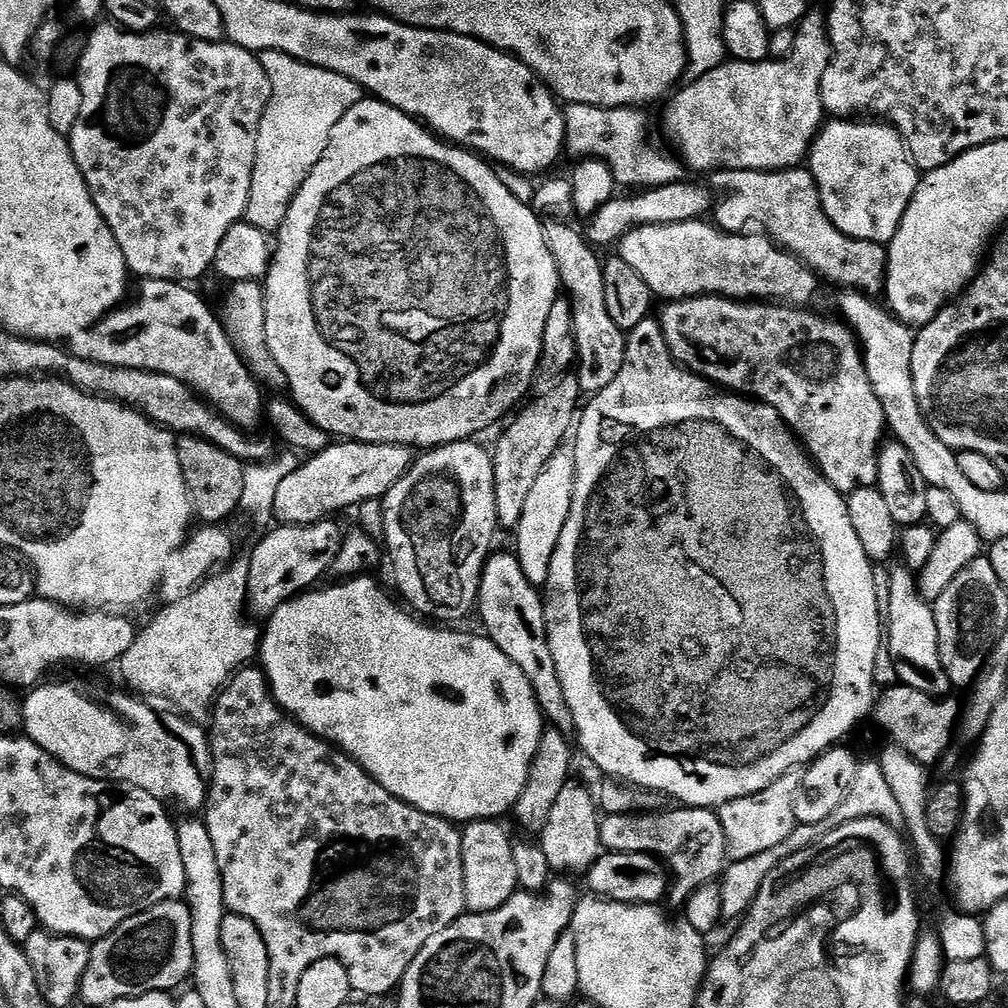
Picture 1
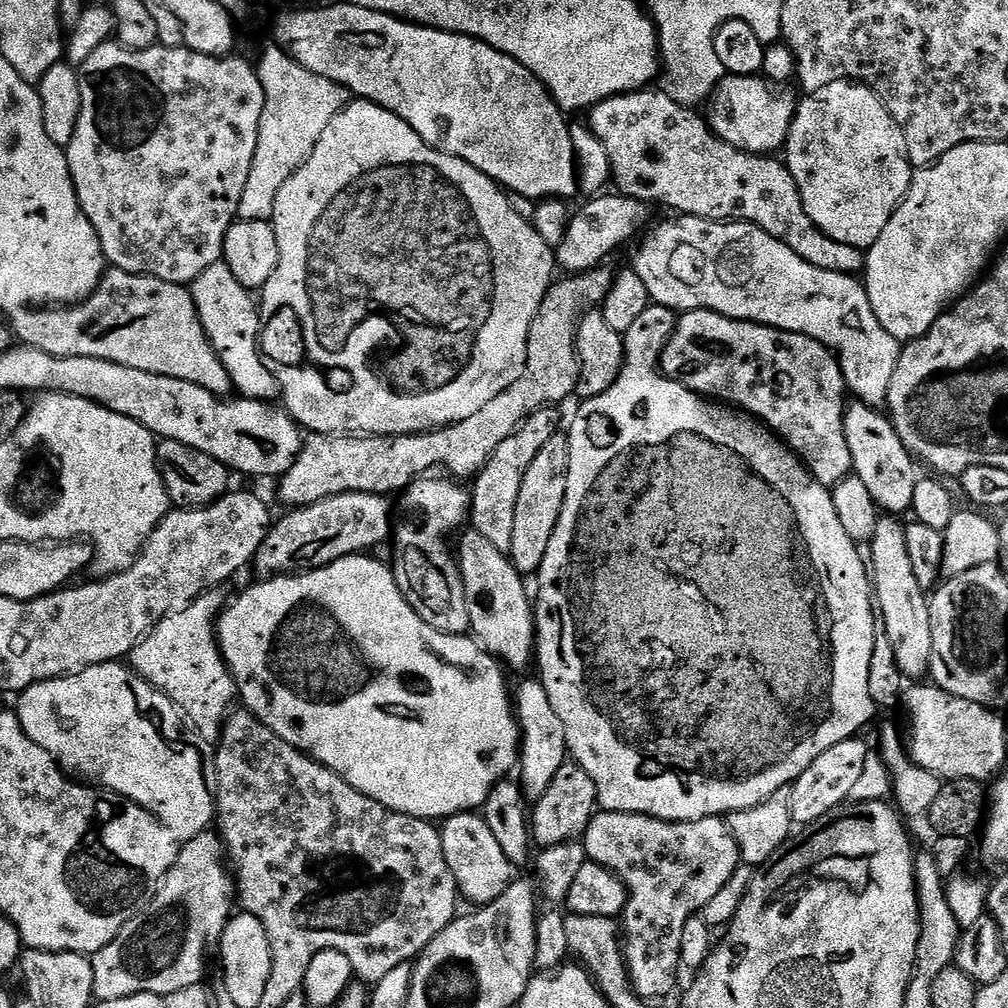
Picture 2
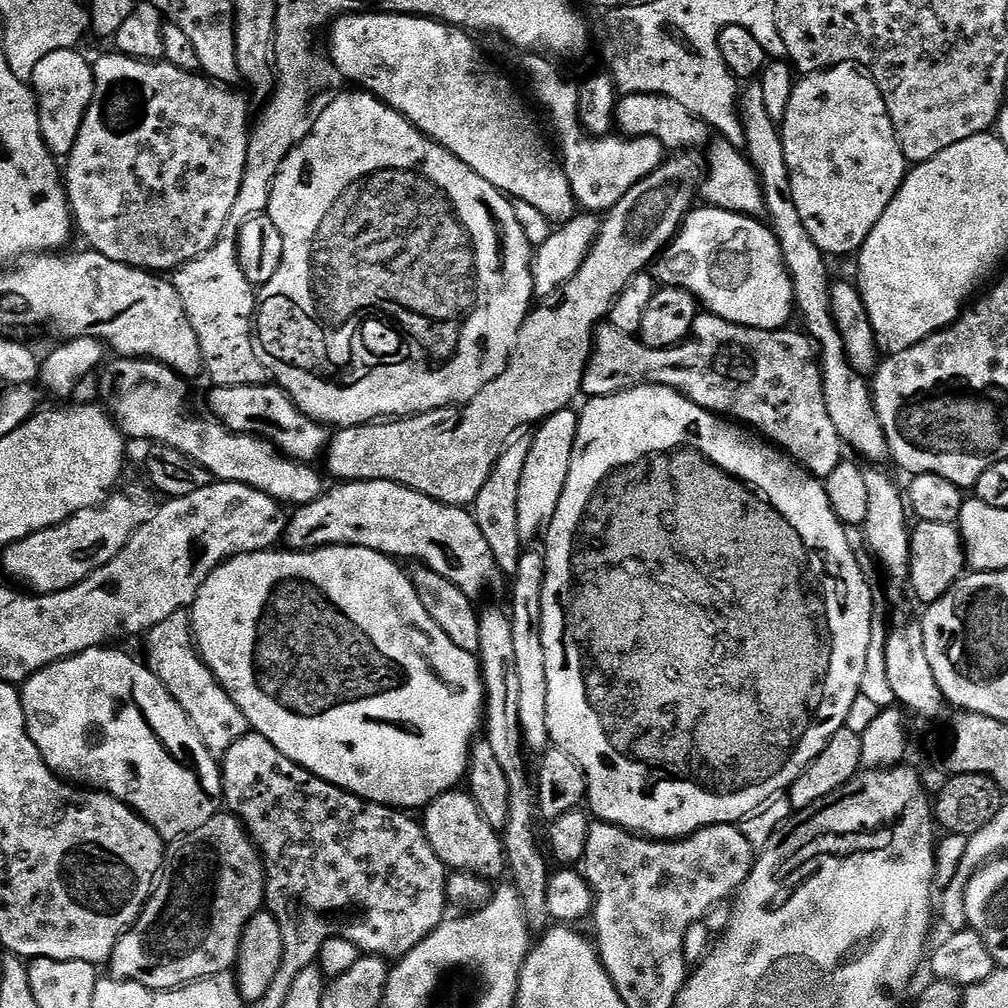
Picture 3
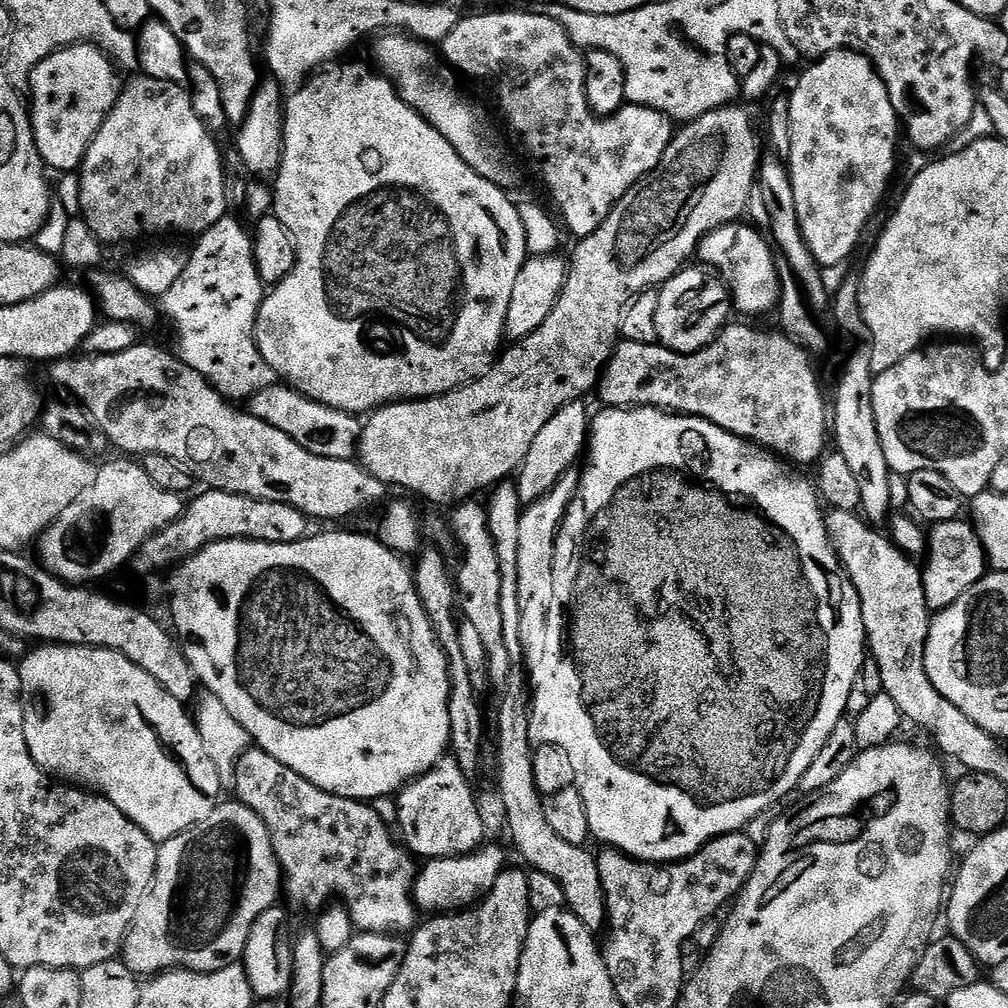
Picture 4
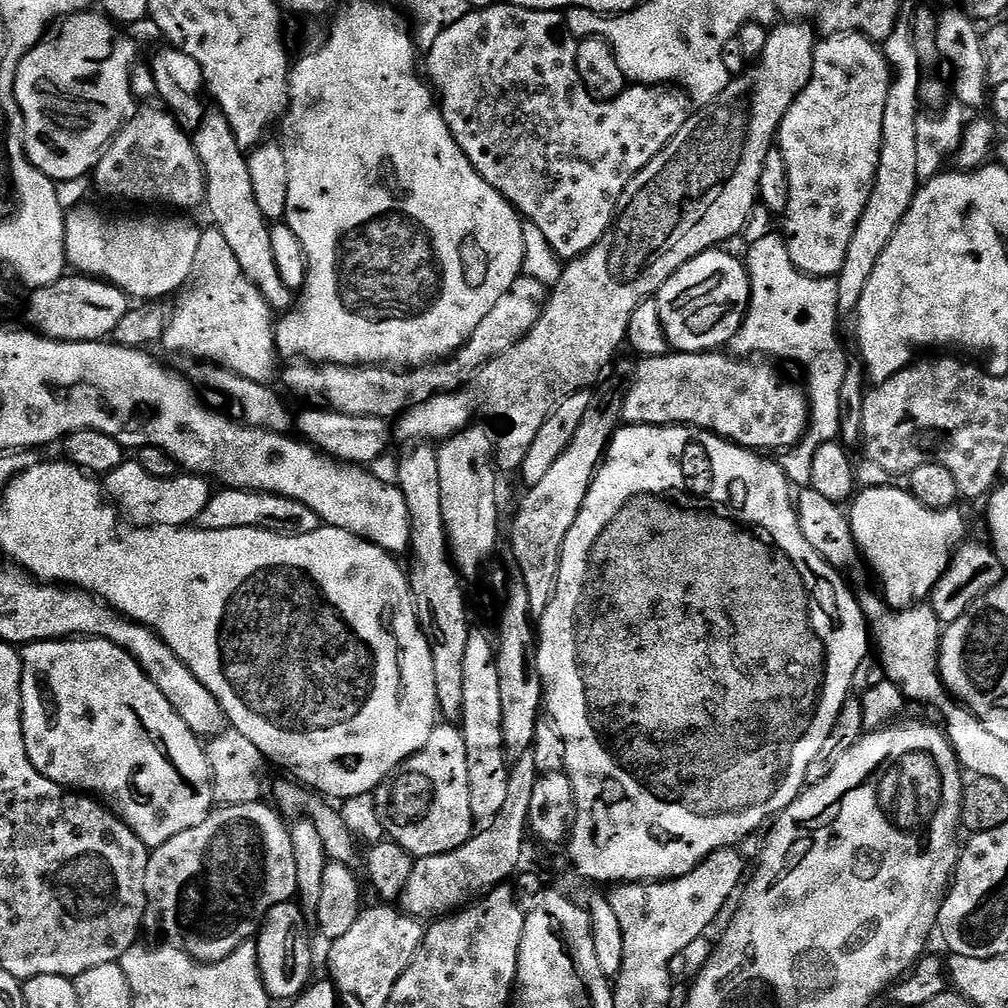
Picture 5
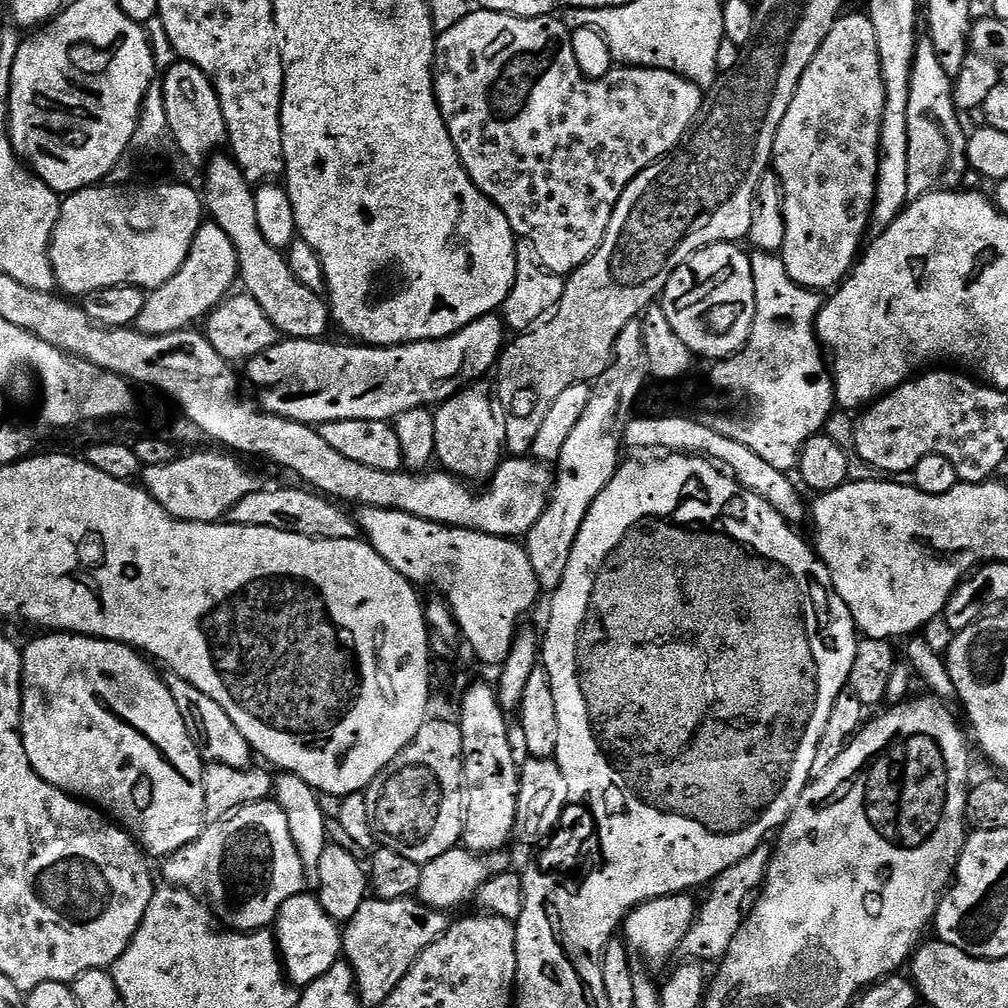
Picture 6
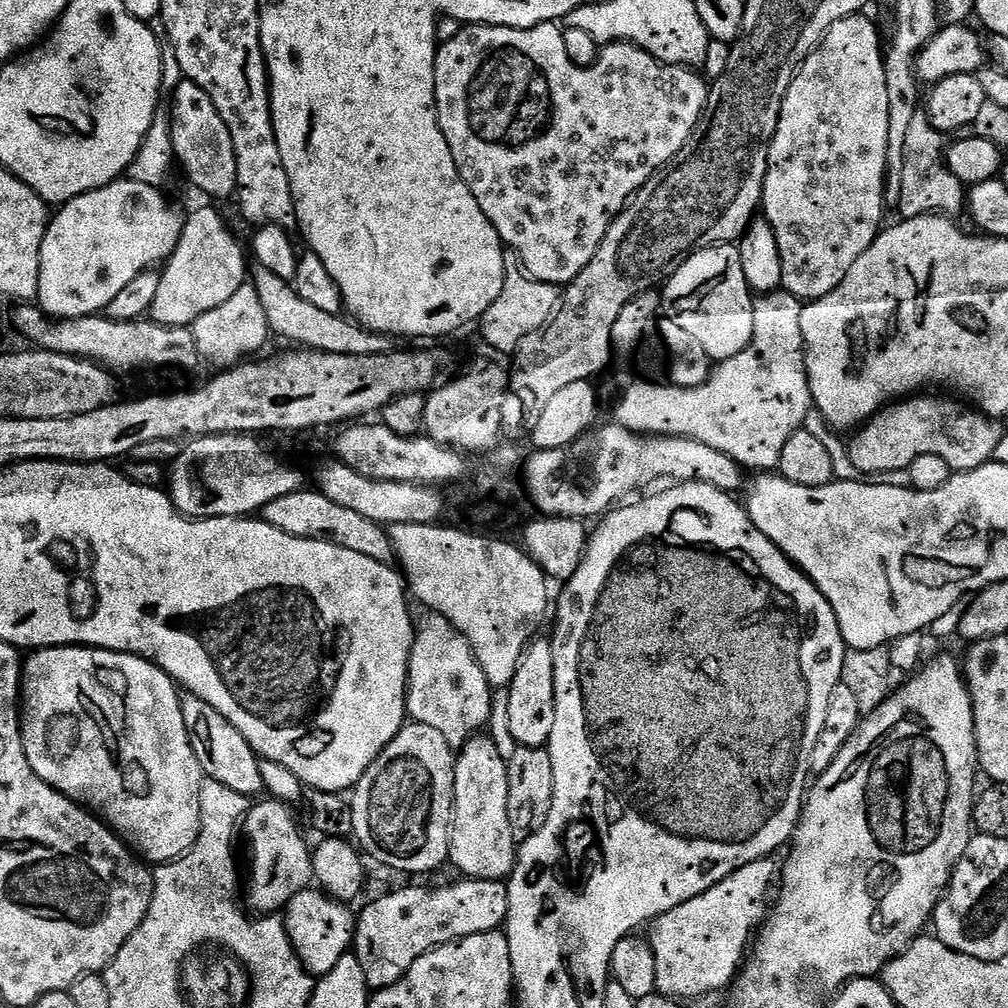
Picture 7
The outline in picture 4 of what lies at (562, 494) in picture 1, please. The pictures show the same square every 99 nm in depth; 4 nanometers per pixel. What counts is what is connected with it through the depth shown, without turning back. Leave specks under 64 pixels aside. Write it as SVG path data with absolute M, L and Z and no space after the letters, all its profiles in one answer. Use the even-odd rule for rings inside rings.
M577 402L562 406L540 433L534 437L533 444L522 462L514 483L521 501L525 505L533 504L543 498L568 471L577 467L576 459L583 457L590 435L590 411L587 403Z

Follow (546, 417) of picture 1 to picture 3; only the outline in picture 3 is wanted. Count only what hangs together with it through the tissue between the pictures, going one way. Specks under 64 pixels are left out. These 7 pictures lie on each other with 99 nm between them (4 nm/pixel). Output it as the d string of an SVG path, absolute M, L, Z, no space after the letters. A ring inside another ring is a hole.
M517 438L508 445L508 449L498 458L486 486L478 490L474 505L474 515L478 530L490 542L490 550L505 577L512 578L519 568L522 553L522 541L518 534L518 486L522 486L522 469L526 467L526 456L530 454L531 439Z

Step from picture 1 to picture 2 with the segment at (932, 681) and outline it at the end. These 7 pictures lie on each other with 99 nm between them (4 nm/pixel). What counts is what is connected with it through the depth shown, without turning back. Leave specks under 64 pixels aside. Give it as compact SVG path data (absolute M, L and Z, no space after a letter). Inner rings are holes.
M881 515L876 533L872 535L870 579L875 599L881 604L879 619L889 636L901 671L904 674L927 673L932 666L930 600L926 595L925 588L918 584L918 578L914 576L914 566L910 562L910 550L906 548L906 527L896 520L899 519L895 515Z

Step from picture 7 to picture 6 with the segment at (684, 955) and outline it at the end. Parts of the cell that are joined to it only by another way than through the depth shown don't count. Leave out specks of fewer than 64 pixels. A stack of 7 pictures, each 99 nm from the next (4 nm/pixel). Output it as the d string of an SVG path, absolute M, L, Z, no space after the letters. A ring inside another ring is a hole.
M769 843L759 844L742 862L735 863L729 870L718 876L711 887L708 898L699 905L696 920L681 944L681 953L691 959L702 962L713 962L723 959L735 934L743 924L747 898L763 885L768 866L772 860L773 847ZM746 902L746 904L745 904ZM745 904L745 908L744 908Z

